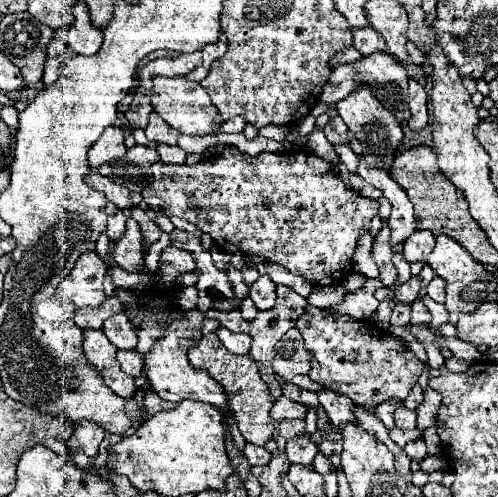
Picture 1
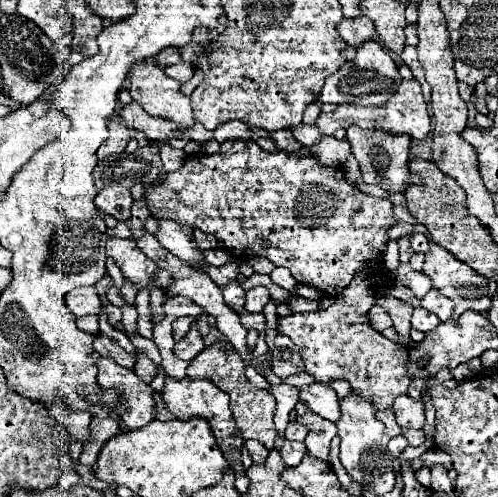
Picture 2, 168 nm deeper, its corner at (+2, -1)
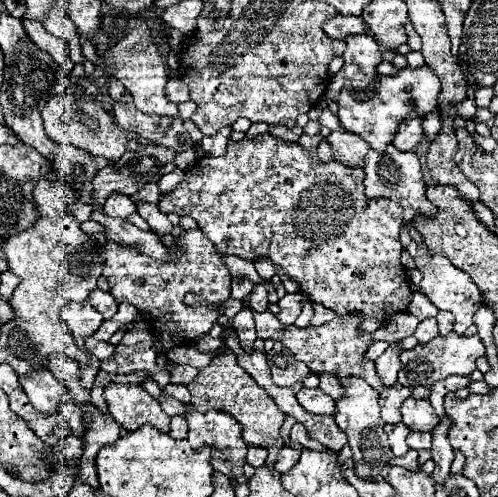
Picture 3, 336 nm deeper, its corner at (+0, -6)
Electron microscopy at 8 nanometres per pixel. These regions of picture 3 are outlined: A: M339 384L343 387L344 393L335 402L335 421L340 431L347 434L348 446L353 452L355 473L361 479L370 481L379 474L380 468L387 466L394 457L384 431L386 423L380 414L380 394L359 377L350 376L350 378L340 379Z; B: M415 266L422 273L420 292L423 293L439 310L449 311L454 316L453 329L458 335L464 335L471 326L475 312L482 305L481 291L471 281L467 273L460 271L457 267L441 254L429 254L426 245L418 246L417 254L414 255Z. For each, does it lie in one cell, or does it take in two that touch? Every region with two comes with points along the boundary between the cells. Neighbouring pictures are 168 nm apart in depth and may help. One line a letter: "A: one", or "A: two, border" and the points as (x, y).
A: one
B: one

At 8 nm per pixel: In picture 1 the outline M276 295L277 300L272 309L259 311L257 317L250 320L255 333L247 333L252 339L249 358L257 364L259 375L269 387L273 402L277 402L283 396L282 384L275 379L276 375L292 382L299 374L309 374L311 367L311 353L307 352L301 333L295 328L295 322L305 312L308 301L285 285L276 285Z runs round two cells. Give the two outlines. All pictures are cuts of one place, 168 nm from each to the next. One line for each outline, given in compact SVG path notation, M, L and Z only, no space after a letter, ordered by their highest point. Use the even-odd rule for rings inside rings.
M276 285L276 295L277 300L272 309L259 311L256 315L257 317L250 320L250 322L253 323L253 331L255 331L255 333L253 333L253 335L251 335L251 333L247 333L247 335L250 335L252 339L252 347L249 353L249 358L257 364L259 375L269 387L273 402L277 402L277 400L283 396L282 384L275 379L276 374L273 372L272 366L275 355L275 345L287 330L295 327L295 322L297 322L297 319L303 315L305 307L308 305L308 301L306 301L304 297L295 293L293 289L285 285Z
M295 327L287 330L275 345L273 372L292 382L299 374L309 374L310 361L311 353L307 352L301 333Z

